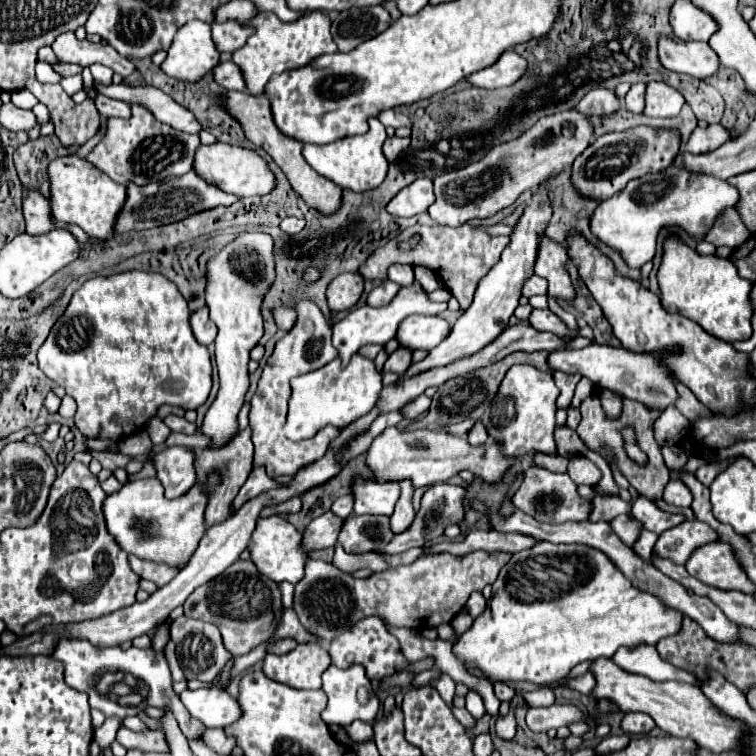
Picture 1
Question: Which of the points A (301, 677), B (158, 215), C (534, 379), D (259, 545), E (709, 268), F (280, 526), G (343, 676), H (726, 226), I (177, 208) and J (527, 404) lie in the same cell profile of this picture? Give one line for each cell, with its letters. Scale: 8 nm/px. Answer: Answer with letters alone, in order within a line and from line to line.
A
B I
C J
D F
E
G
H

